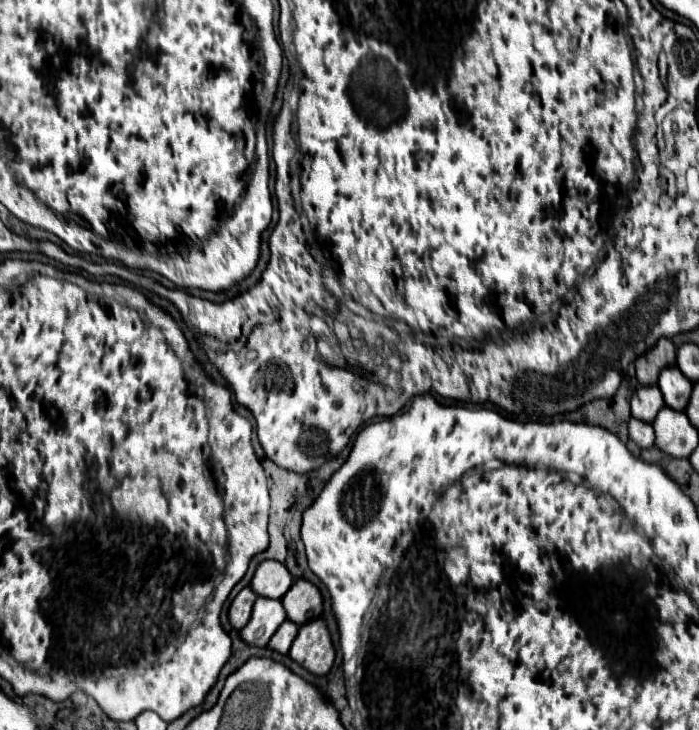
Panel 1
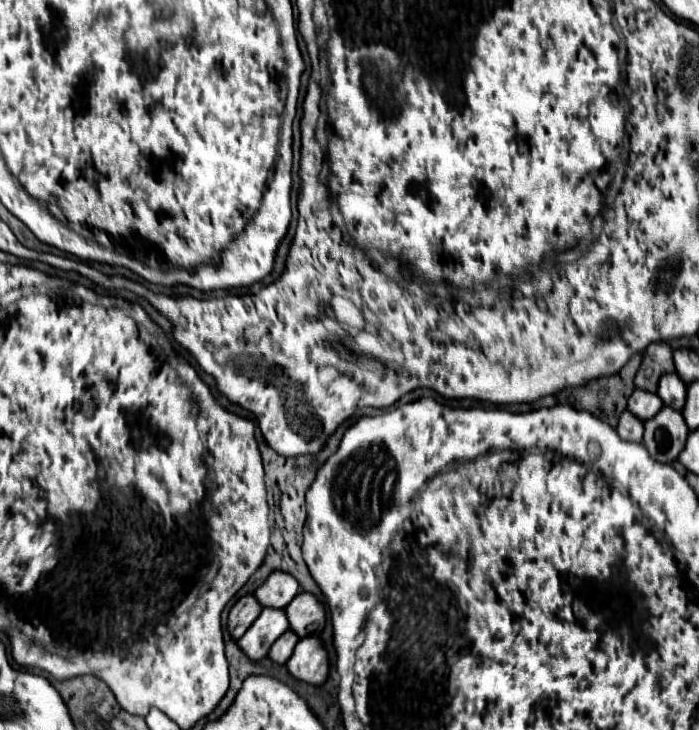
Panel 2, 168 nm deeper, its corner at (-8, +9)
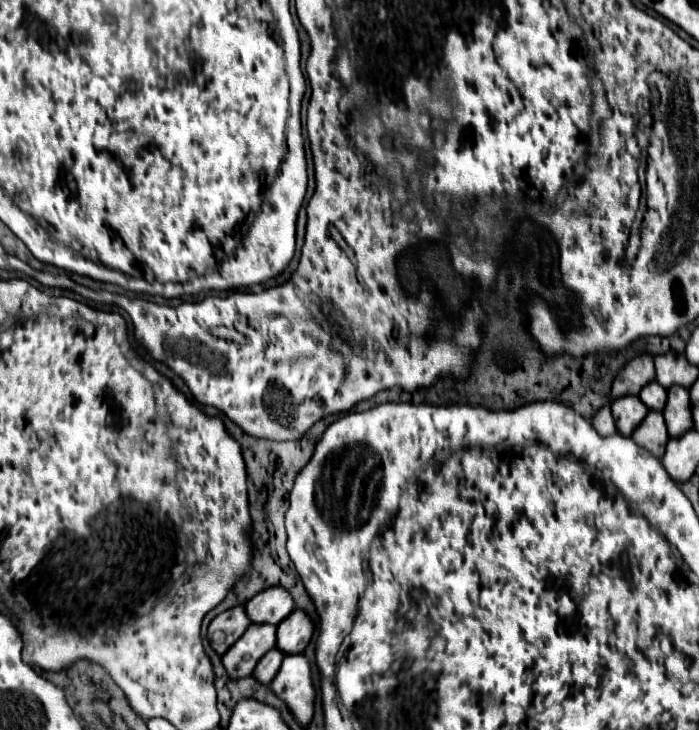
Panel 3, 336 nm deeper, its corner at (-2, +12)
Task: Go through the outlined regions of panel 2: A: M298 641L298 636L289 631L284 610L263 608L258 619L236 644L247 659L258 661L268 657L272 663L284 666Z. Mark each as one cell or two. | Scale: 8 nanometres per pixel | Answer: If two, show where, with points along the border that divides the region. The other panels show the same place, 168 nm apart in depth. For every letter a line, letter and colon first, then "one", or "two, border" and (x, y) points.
A: two, border (288, 631), (269, 648), (267, 656)

